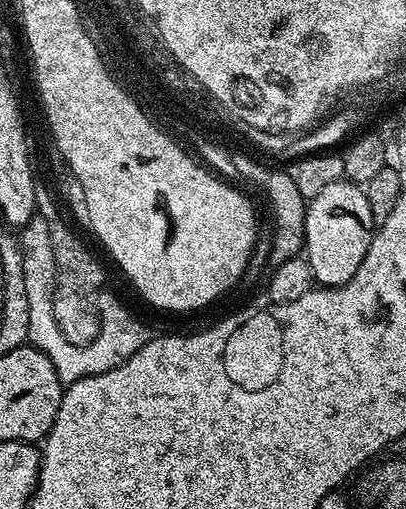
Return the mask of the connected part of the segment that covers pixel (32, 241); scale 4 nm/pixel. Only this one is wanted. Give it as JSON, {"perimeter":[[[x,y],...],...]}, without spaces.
{"perimeter":[[[44,220],[27,222],[19,231],[18,237],[24,253],[22,256],[23,279],[26,280],[27,307],[30,308],[28,342],[37,350],[41,350],[50,360],[50,364],[54,364],[54,372],[58,372],[59,380],[63,385],[120,366],[126,360],[130,360],[130,356],[134,356],[134,352],[138,352],[138,348],[144,346],[150,337],[150,331],[116,298],[110,299],[108,306],[102,307],[101,310],[99,307],[98,318],[101,318],[101,322],[96,339],[89,346],[75,346],[64,335],[65,331],[57,324],[52,311],[58,283],[58,271],[48,231],[48,222]]]}

